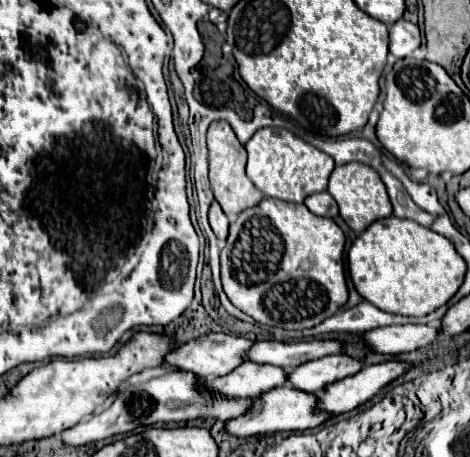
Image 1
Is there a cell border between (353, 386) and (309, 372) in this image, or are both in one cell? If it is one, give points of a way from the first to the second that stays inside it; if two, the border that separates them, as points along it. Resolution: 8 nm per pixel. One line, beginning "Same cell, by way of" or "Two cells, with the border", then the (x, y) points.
Two cells, with the border (318, 393), (324, 391), (325, 388), (331, 387), (338, 381), (343, 381), (352, 375), (356, 375), (365, 367)

